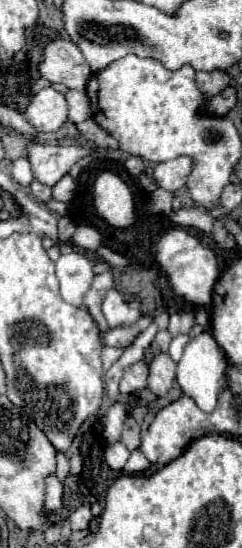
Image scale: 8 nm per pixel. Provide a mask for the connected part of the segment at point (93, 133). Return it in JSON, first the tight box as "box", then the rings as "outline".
{"box":[76,118,118,150],"outline":[[[88,118],[88,120],[80,122],[80,124],[76,124],[76,128],[78,128],[78,132],[80,132],[88,142],[92,142],[94,146],[98,146],[98,148],[108,148],[108,150],[118,150],[118,142],[116,142],[112,136],[108,136],[100,126],[96,126],[96,122],[94,122],[92,118]]]}

